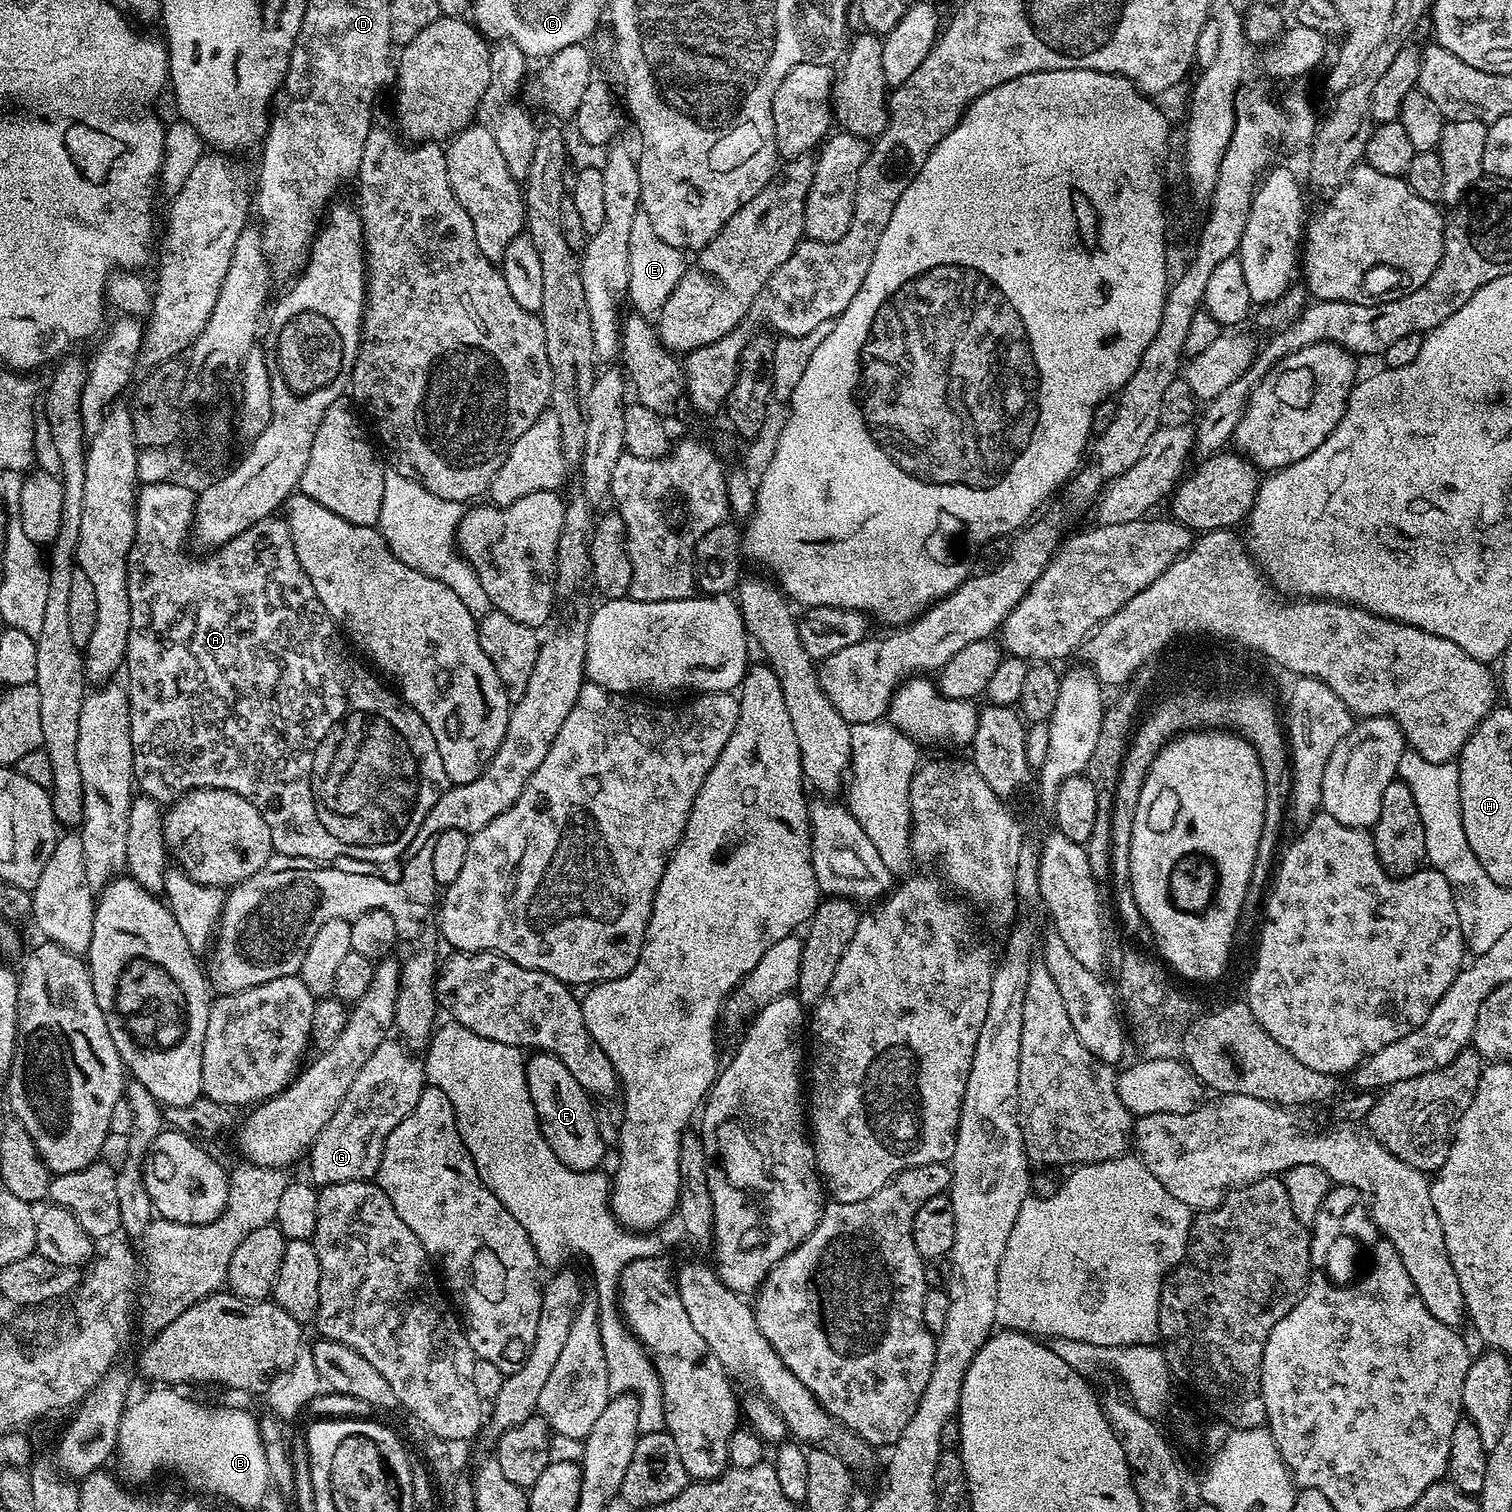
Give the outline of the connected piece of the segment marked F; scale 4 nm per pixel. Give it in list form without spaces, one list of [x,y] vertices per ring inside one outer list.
[[[551,1052],[529,1055],[524,1069],[530,1102],[534,1102],[540,1129],[558,1162],[570,1166],[570,1170],[575,1172],[597,1171],[604,1160],[606,1141],[599,1132],[593,1097],[588,1095],[578,1078],[574,1078],[574,1074],[570,1074],[570,1070],[566,1070],[563,1062]]]

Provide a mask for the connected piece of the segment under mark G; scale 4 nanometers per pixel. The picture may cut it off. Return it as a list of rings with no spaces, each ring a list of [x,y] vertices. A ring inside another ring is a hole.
[[[389,1038],[374,1054],[370,1054],[366,1066],[358,1070],[358,1078],[342,1106],[334,1110],[334,1118],[326,1122],[322,1134],[313,1142],[307,1153],[311,1183],[323,1186],[330,1183],[375,1181],[380,1170],[380,1155],[384,1153],[386,1138],[414,1110],[418,1098],[424,1093],[426,1077],[424,1062],[403,1043]]]

